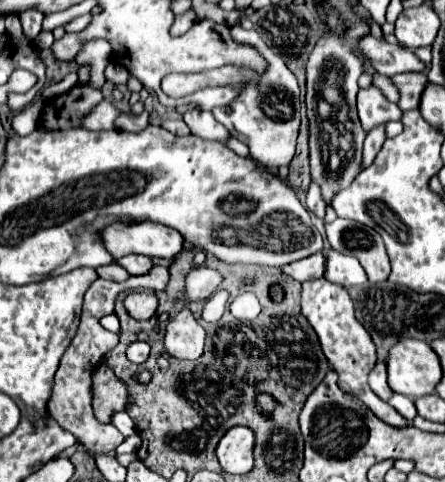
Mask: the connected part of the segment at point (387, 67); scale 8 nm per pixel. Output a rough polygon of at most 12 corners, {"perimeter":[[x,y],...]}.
{"perimeter":[[372,35],[358,51],[380,75],[426,71],[410,49]]}

